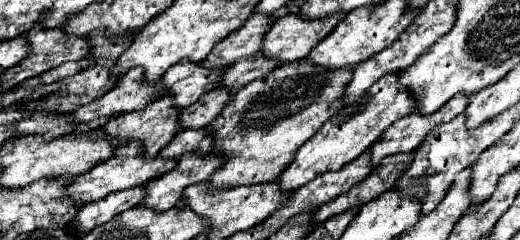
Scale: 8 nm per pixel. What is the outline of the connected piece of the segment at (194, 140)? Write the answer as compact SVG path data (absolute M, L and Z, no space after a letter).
M197 128L197 130L181 130L179 136L171 140L167 148L161 150L159 156L163 158L181 158L185 152L197 152L197 154L211 154L211 144L213 136L207 132L207 128Z

